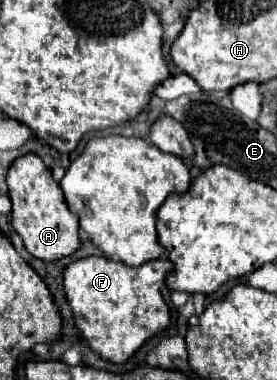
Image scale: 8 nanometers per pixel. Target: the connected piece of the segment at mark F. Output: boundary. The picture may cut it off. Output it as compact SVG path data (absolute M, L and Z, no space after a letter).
M89 256L71 262L63 270L65 298L75 326L93 352L109 362L123 364L147 338L171 326L173 306L169 302L169 288L165 286L165 274L171 268L173 264L163 258L133 268L119 260Z

